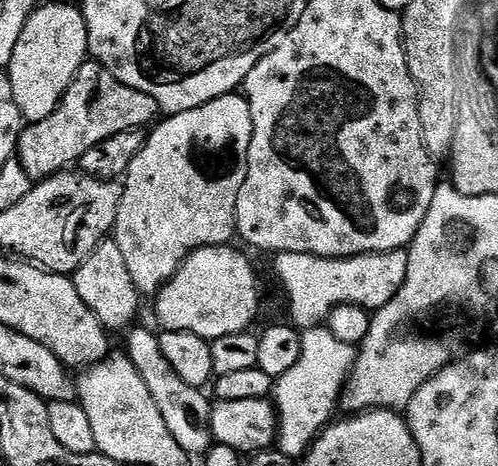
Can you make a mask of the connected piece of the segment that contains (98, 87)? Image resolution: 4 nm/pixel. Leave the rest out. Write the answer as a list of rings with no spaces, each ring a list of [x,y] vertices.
[[[85,62],[62,96],[58,109],[43,121],[23,128],[16,159],[24,166],[30,181],[46,180],[78,162],[97,143],[125,131],[145,129],[146,124],[153,125],[154,115],[159,112],[157,102],[148,98],[148,94],[124,86],[102,64]]]

